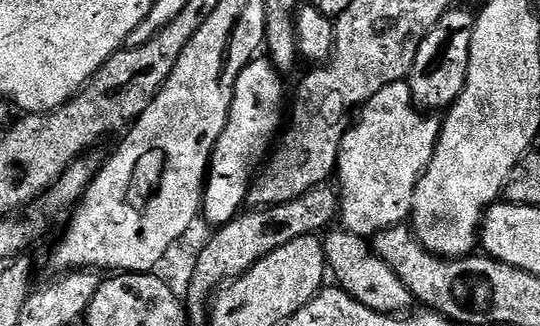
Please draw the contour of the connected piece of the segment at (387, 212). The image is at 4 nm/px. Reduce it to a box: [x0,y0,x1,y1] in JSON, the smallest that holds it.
[335,80,441,239]

